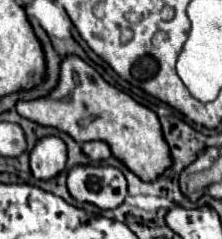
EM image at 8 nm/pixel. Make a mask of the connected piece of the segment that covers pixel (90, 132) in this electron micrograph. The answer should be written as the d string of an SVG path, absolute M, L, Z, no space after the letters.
M63 57L59 65L59 81L47 97L33 101L17 101L17 113L47 127L57 127L69 133L77 143L85 141L107 141L111 153L121 159L137 177L143 181L153 181L169 165L171 155L163 139L157 115L139 105L127 93L111 87L103 77L89 67L85 61L75 57Z

